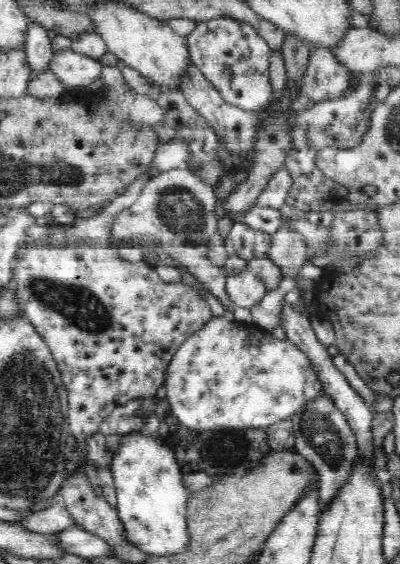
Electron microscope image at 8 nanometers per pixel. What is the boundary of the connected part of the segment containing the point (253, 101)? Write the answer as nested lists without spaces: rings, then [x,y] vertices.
[[[220,17],[198,22],[186,38],[190,63],[200,68],[226,103],[244,111],[262,111],[272,103],[269,72],[271,49],[254,27]]]

